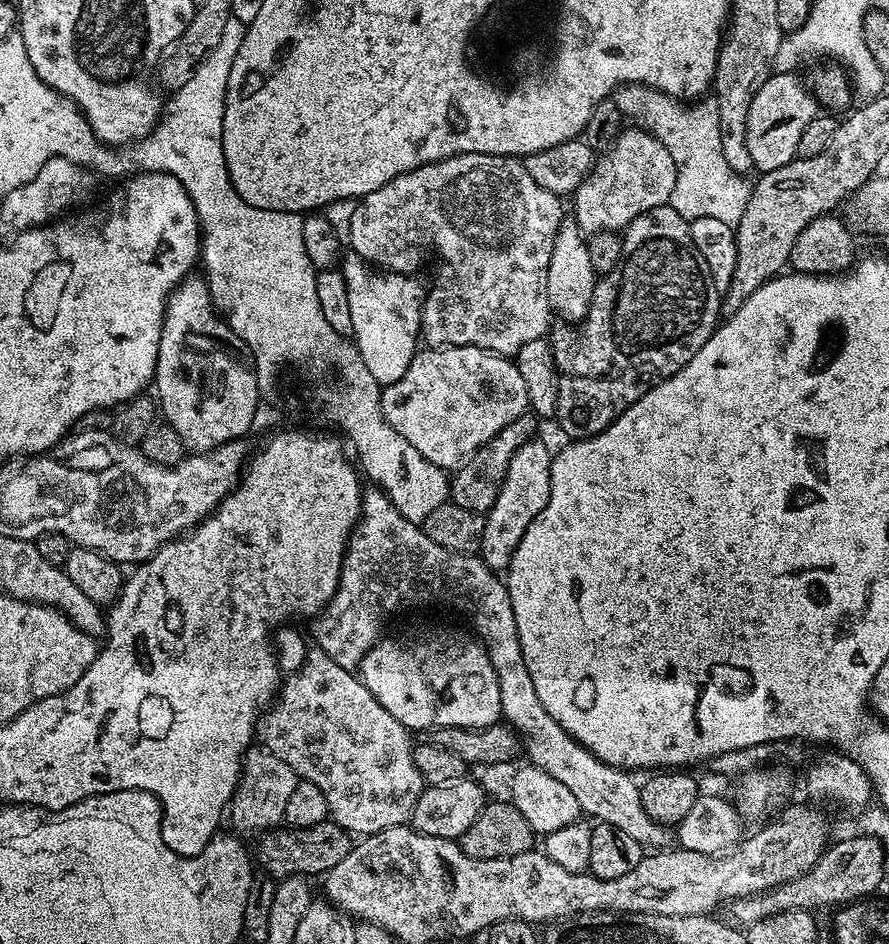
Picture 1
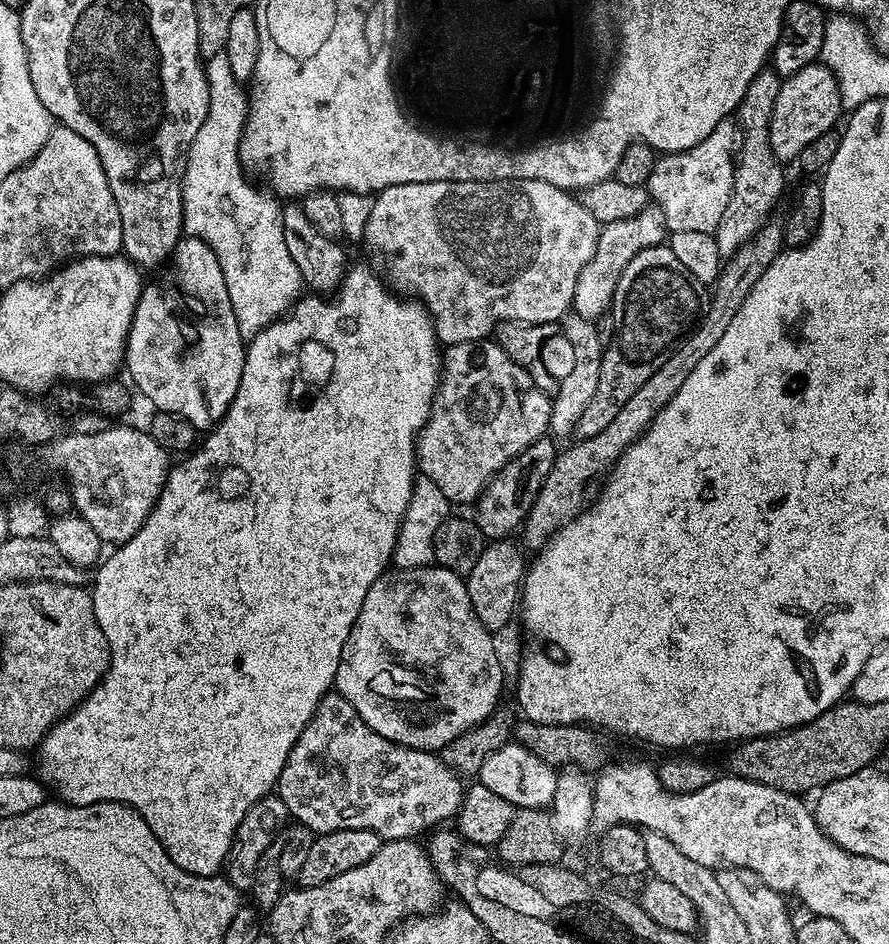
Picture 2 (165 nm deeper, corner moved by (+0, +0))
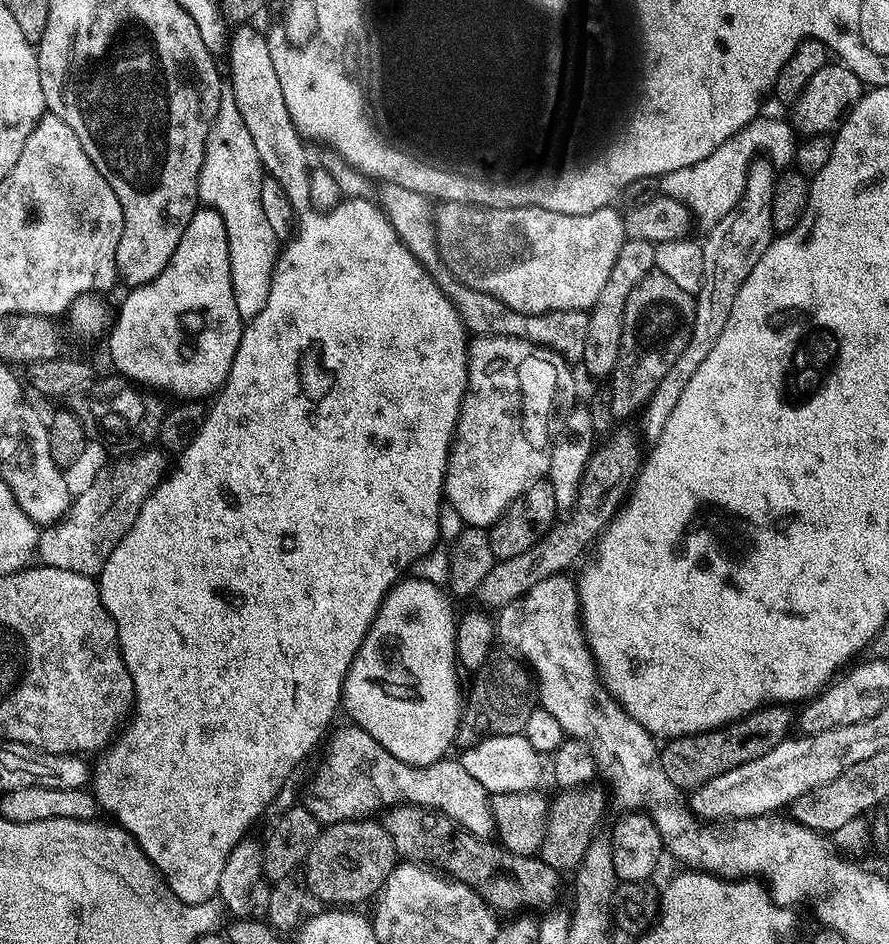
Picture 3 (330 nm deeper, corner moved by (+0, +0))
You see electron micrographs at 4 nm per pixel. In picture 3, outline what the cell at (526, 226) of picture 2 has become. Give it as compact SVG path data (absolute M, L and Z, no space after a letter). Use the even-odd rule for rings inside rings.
M444 202L435 209L436 241L440 247L446 266L456 275L457 280L474 290L482 290L482 294L490 294L498 298L510 310L518 310L522 314L546 314L558 310L590 310L594 302L598 302L598 294L602 294L602 286L606 286L606 278L610 278L610 270L614 270L614 262L618 262L618 254L625 242L624 216L615 212L615 207L599 208L594 214L558 214L545 208L525 206L522 208L482 208L471 204L453 204Z

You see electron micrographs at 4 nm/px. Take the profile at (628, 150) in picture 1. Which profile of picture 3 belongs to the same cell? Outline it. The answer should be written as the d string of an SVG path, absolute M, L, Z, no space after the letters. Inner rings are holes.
M625 239L622 250L618 254L618 262L614 262L614 270L610 270L610 278L606 278L606 286L602 286L602 294L598 294L598 302L588 312L590 318L590 334L586 336L586 354L582 361L582 369L588 376L600 380L611 377L616 368L618 354L622 346L622 326L626 314L626 298L630 298L630 290L642 282L649 272L656 267L654 262L655 244L645 240Z

